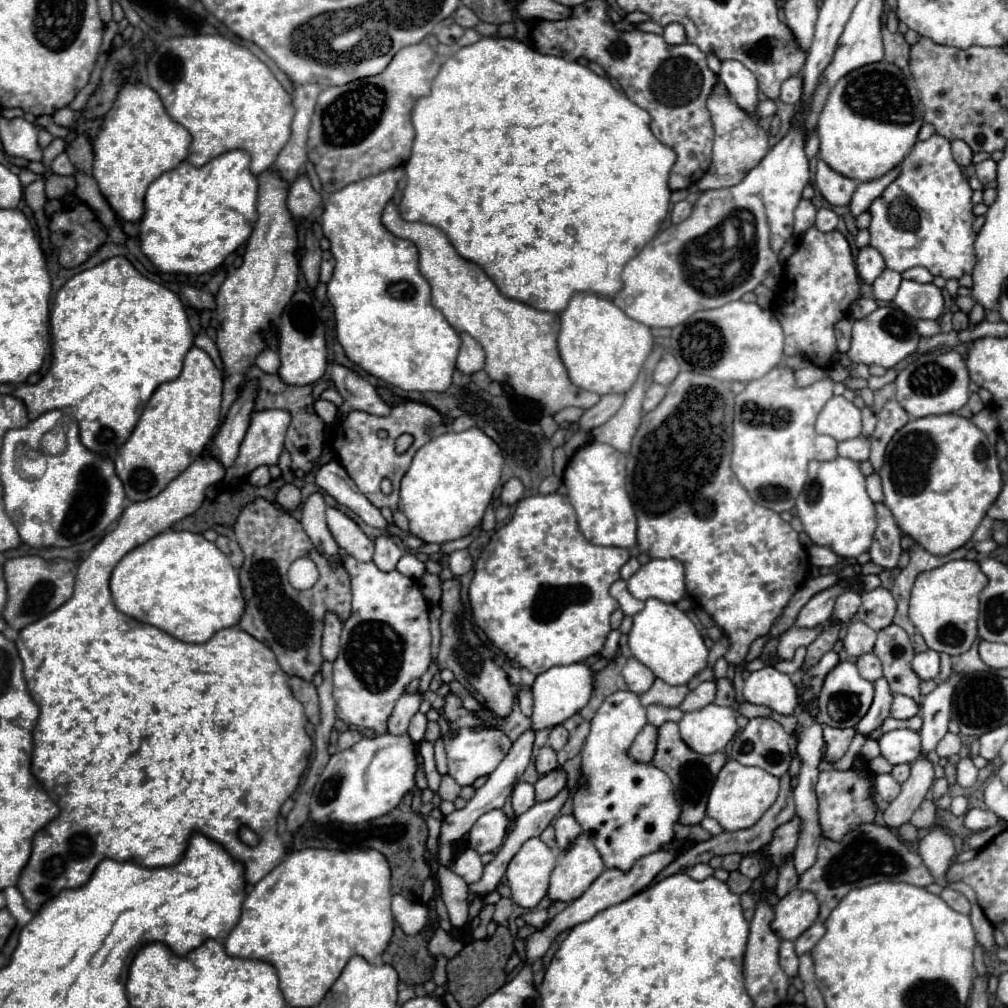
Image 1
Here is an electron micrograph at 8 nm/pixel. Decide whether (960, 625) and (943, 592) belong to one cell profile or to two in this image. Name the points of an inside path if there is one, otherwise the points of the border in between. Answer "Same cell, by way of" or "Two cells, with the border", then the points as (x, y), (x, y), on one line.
Same cell, by way of (961, 595)

